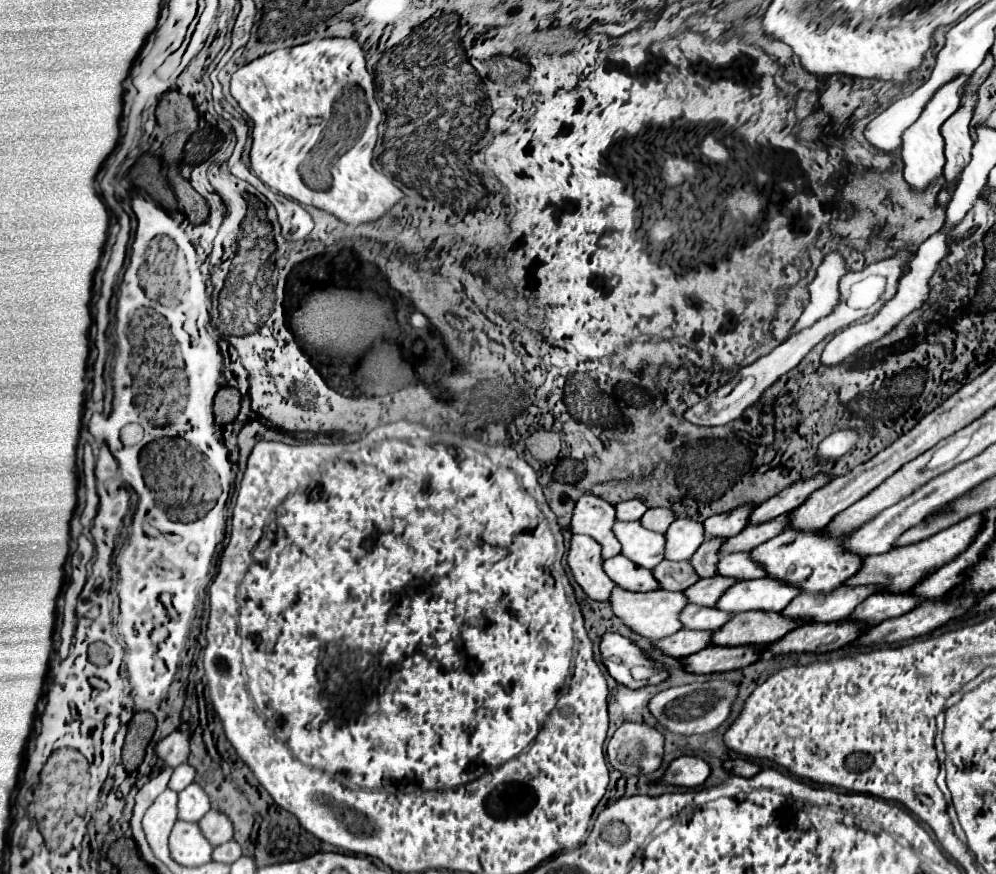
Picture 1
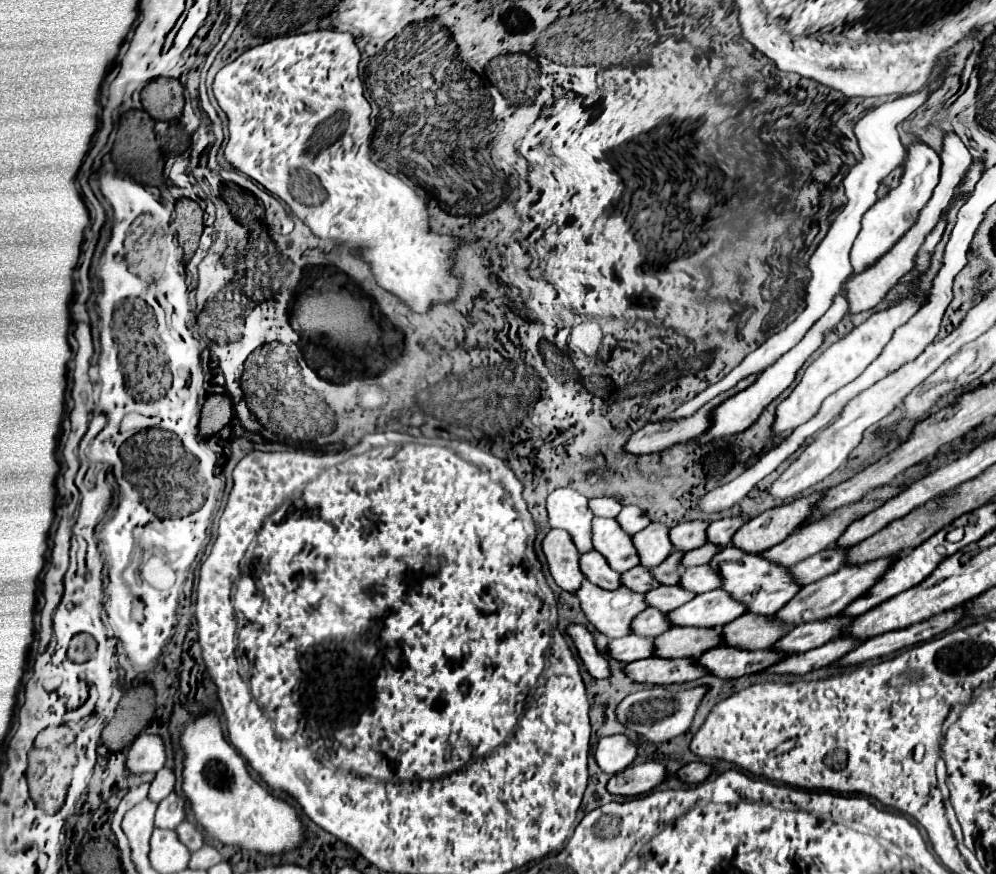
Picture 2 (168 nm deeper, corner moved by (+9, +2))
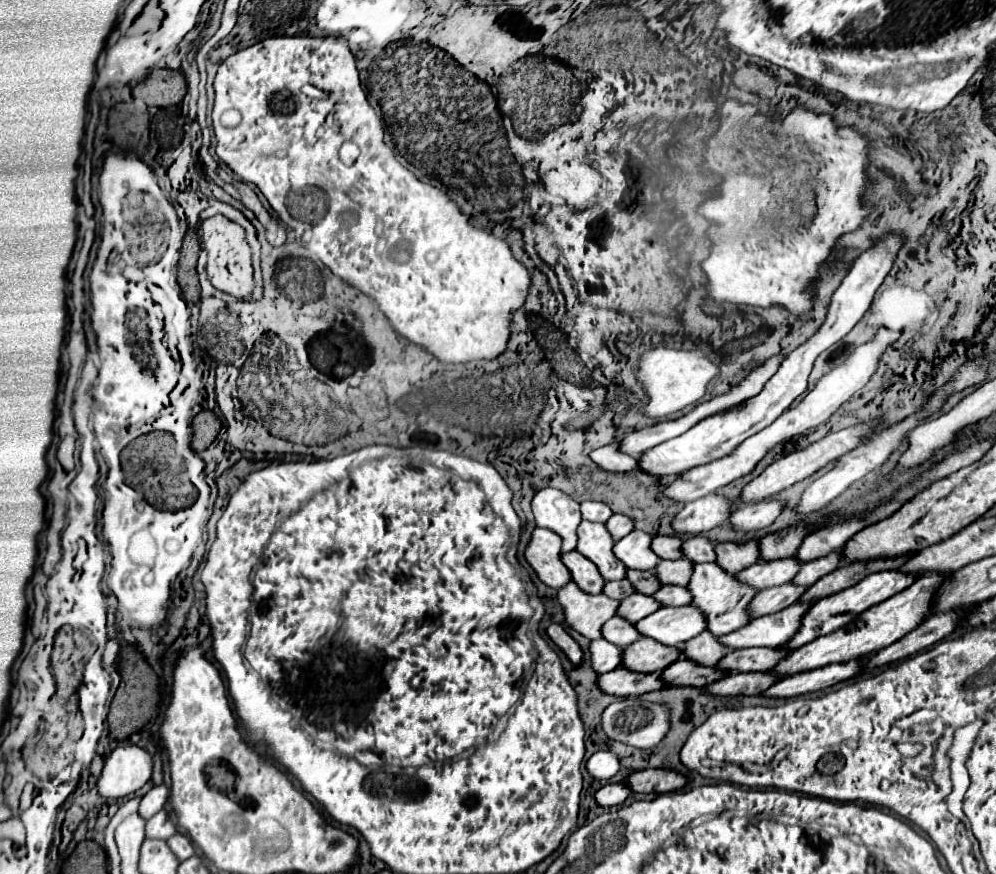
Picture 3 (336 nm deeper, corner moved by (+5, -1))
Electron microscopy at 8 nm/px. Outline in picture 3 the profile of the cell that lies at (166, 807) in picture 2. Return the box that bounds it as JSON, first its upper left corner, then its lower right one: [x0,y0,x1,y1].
[145,809,177,839]

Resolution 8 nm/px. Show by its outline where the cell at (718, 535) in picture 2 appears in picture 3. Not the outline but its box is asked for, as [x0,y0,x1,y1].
[683,535,715,563]

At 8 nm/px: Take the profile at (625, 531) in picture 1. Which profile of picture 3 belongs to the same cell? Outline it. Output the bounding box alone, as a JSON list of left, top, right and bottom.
[577,521,627,581]

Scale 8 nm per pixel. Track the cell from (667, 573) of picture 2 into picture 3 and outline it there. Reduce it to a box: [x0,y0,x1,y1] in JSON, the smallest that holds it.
[627,569,661,595]

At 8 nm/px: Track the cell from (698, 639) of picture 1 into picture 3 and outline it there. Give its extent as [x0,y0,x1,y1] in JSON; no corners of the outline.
[591,639,623,673]

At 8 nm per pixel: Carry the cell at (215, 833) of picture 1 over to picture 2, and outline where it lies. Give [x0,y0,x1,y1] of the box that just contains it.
[175,822,205,852]

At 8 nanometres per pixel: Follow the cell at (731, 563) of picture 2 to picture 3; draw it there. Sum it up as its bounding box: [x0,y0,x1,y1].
[689,561,757,635]

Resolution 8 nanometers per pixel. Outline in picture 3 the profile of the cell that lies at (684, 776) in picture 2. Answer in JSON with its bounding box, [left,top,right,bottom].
[625,769,689,793]

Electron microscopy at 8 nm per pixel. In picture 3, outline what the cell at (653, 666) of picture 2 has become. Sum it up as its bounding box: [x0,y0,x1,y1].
[599,667,667,697]

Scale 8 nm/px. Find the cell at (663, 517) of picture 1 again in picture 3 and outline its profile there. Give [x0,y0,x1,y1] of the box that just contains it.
[605,515,635,541]

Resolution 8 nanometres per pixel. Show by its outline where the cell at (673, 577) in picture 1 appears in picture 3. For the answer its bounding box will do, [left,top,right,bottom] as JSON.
[603,579,637,601]

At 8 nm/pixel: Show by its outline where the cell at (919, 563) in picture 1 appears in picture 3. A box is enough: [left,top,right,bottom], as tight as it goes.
[719,601,815,649]

